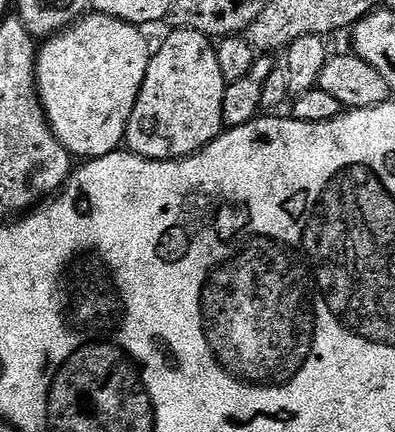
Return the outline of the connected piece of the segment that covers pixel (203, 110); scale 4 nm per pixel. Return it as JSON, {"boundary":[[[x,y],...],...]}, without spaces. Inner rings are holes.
{"boundary":[[[182,25],[172,31],[164,39],[160,48],[151,52],[146,69],[146,77],[142,81],[142,89],[138,93],[138,101],[130,113],[126,143],[137,154],[148,159],[167,159],[181,155],[191,155],[205,147],[216,138],[225,126],[224,121],[224,89],[226,72],[219,64],[217,44],[203,30],[192,25]]]}

